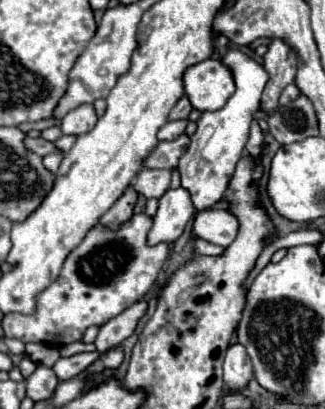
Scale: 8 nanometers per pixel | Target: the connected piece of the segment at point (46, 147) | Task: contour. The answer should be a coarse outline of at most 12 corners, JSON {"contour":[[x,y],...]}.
{"contour":[[44,138],[24,140],[30,152],[38,156],[54,152],[54,144]]}

